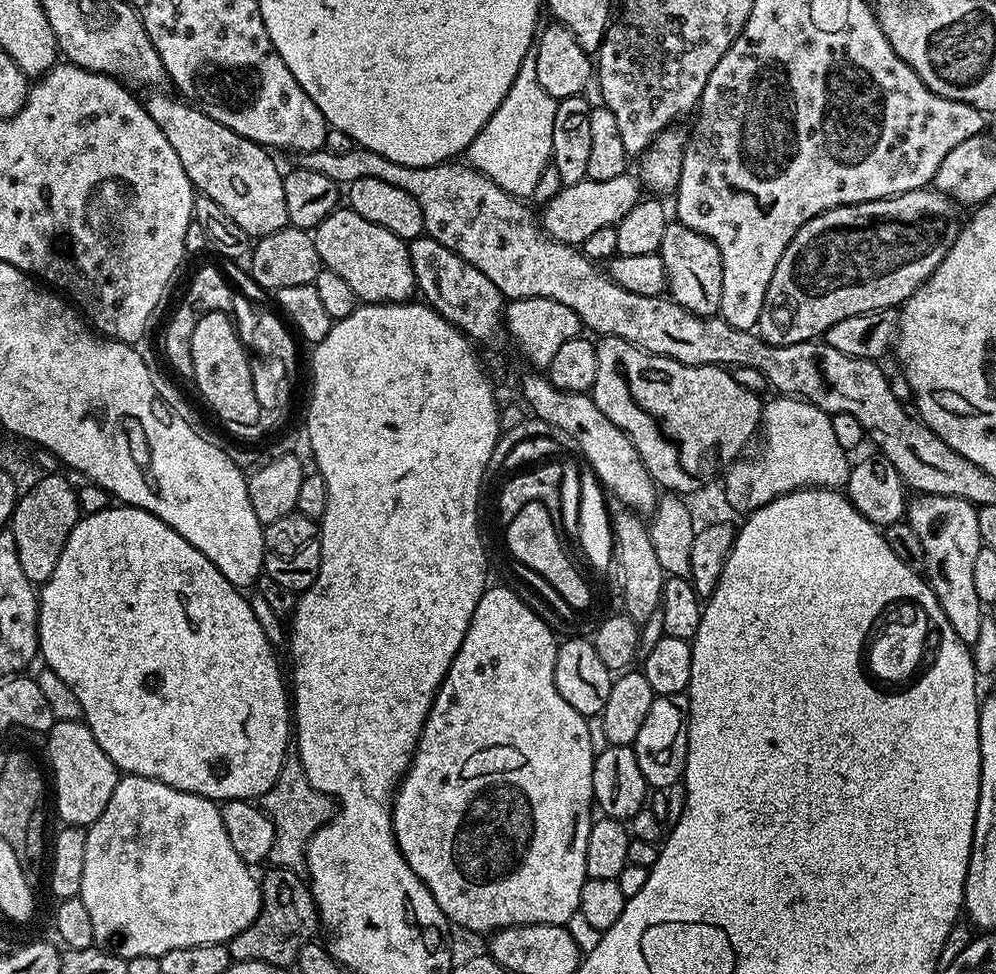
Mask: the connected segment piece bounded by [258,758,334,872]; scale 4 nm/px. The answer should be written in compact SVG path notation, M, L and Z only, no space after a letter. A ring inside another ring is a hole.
M288 758L285 759L274 786L270 786L266 794L259 796L258 806L268 815L274 826L274 846L270 846L267 863L273 868L300 872L306 864L310 838L334 815L333 797L319 792L312 785L310 778L306 778L306 770L299 759Z

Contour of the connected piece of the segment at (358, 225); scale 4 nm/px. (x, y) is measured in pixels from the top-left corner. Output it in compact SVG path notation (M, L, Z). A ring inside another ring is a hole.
M337 207L314 229L320 263L354 290L357 301L366 304L402 304L413 299L417 291L408 244L390 230L362 218L352 208Z

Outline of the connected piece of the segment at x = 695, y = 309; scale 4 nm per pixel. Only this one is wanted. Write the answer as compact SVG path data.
M670 222L662 234L659 253L666 270L667 295L695 316L715 317L722 302L722 258L718 246L679 222Z

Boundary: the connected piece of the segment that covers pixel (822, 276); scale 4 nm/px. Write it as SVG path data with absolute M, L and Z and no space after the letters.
M927 191L904 192L900 196L889 196L887 200L871 200L861 204L844 204L840 208L831 208L829 212L824 212L821 216L816 216L810 222L806 222L798 230L798 234L786 246L782 258L778 262L778 270L774 270L774 278L770 278L770 286L766 290L766 302L762 302L762 314L758 325L758 334L762 339L767 336L792 336L792 341L806 342L807 340L816 340L823 337L832 326L842 322L844 318L851 316L861 316L867 312L882 312L895 309L903 305L904 301L909 300L916 291L925 284L934 274L934 270L944 261L944 255L948 252L948 247L958 238L962 227L962 220L956 217L958 212L957 205L953 204L947 198L940 198L936 201L935 195L927 196Z

